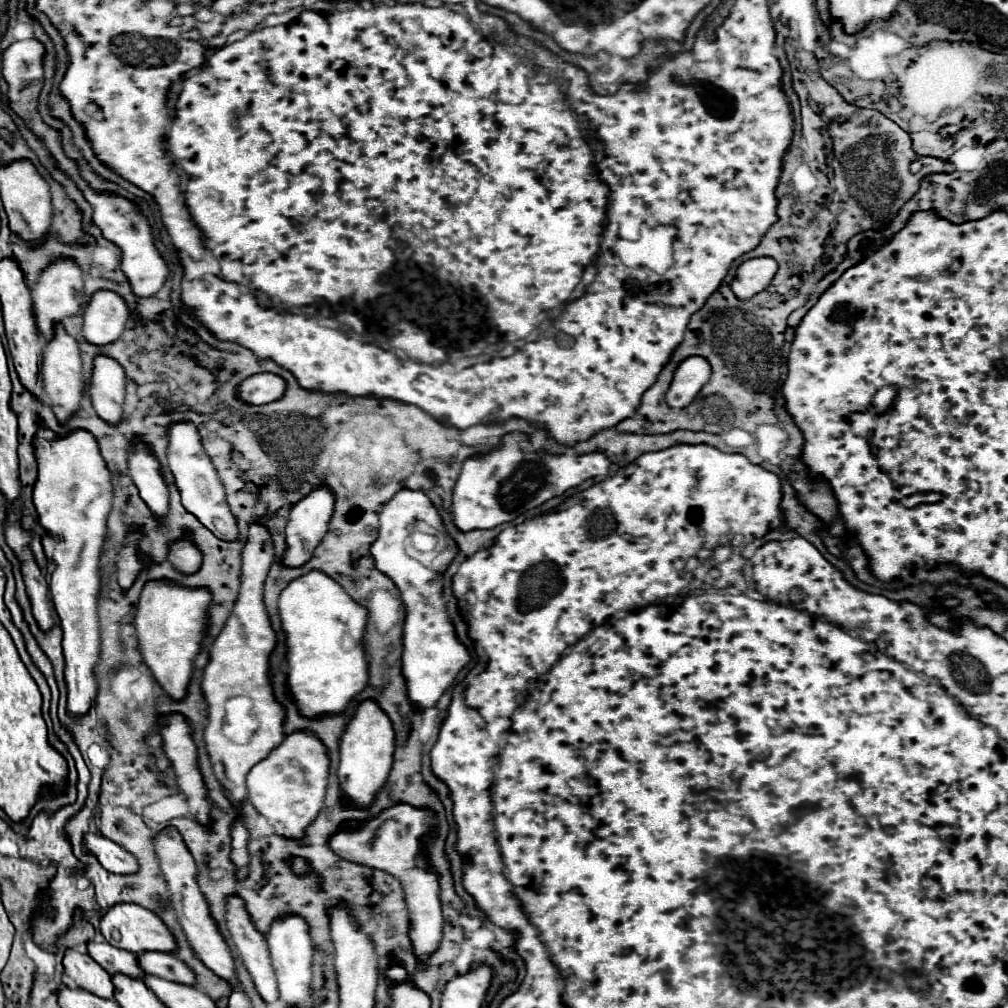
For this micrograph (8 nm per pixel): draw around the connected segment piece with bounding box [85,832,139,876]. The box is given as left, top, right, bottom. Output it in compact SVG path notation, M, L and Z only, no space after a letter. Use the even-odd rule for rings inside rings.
M89 832L85 836L85 848L89 852L93 852L99 858L99 862L103 864L103 868L107 868L113 874L127 876L127 874L135 872L135 868L139 868L135 856L131 856L131 852L127 852L119 844L111 842L95 832Z

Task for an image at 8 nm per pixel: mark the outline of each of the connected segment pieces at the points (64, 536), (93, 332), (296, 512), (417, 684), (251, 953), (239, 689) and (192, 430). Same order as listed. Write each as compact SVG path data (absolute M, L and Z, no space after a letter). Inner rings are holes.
M37 422L37 432L33 436L35 460L37 460L37 482L33 484L33 506L37 510L37 522L45 530L41 544L45 548L47 560L55 564L51 574L51 598L55 600L55 612L59 612L59 626L63 630L63 654L65 654L65 680L69 688L67 710L71 714L85 714L97 694L97 680L93 676L93 666L99 656L99 622L97 622L97 594L99 594L99 554L105 538L105 522L111 510L111 474L103 456L99 456L99 444L89 430L77 428L65 436L55 436L51 428L43 428Z
M97 290L85 308L83 336L97 346L105 346L121 336L127 318L129 308L117 292Z
M327 484L317 486L315 490L311 490L305 498L301 498L293 506L291 516L289 516L289 522L287 522L287 530L285 530L285 538L287 538L287 546L289 548L285 552L283 562L287 566L301 566L303 562L307 562L311 558L313 548L321 542L321 538L327 532L329 520L333 516L333 508L335 508L335 494L333 494L333 490Z
M401 488L383 508L379 522L379 536L371 546L371 556L375 566L387 574L401 592L405 604L405 626L403 626L403 676L407 680L407 692L417 710L425 710L433 706L441 694L453 684L457 674L469 664L471 656L463 642L459 642L455 626L447 614L447 606L443 600L443 584L435 578L433 570L427 570L425 553L406 545L411 530L409 524L415 520L425 520L429 526L441 530L443 520L429 500L429 496L421 490Z
M227 896L227 930L237 946L241 960L245 962L257 992L265 1002L273 1002L279 996L277 980L273 974L269 948L265 936L255 928L249 912L245 910L245 900L241 896Z
M249 524L249 536L241 552L243 578L241 592L235 608L225 622L223 630L209 648L209 664L201 680L205 700L209 704L209 722L205 726L205 744L211 756L211 764L217 780L221 782L225 796L233 804L241 804L247 796L245 778L249 770L269 752L279 746L285 738L285 706L273 694L273 682L269 678L269 658L277 646L277 636L271 628L267 610L263 608L263 582L267 578L269 566L273 564L273 540L265 524ZM235 696L247 696L253 700L253 714L259 716L257 728L247 736L247 740L233 740L225 734L225 702Z
M175 422L167 428L169 436L169 448L167 448L167 464L175 476L175 484L181 492L183 506L195 514L205 528L209 528L217 538L221 540L235 540L237 538L237 526L235 518L229 512L225 504L225 492L217 478L217 472L201 444L201 436L193 422Z

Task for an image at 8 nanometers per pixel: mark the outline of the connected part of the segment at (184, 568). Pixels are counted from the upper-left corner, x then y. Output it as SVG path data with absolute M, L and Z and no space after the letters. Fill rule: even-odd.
M183 532L183 536L179 536L179 540L175 540L169 546L167 560L171 562L171 566L177 572L191 576L201 570L203 554L199 552L199 548L195 548L195 544L191 544L191 536L187 536L187 532Z

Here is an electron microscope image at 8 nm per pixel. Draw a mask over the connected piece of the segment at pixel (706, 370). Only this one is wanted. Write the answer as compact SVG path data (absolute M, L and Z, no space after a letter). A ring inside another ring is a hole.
M689 356L675 368L675 376L665 394L671 408L685 408L697 396L701 386L711 378L711 366L703 356Z

